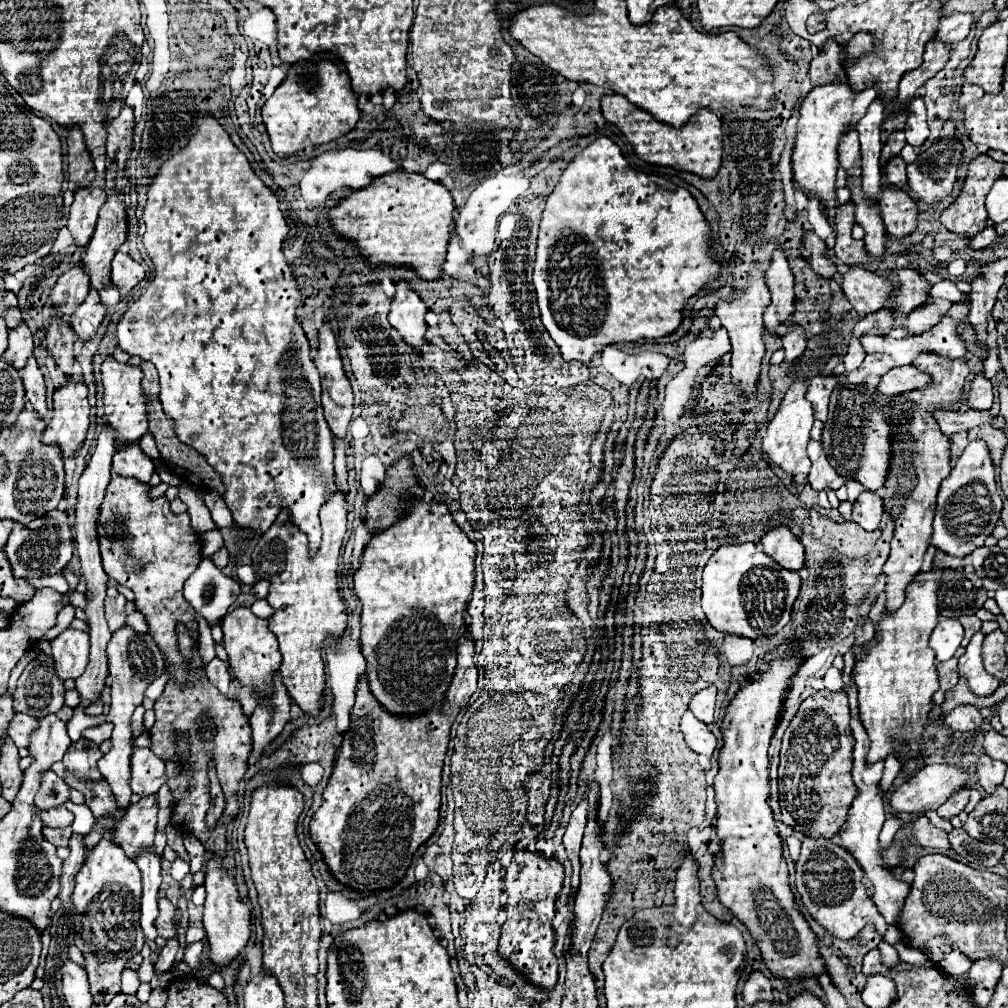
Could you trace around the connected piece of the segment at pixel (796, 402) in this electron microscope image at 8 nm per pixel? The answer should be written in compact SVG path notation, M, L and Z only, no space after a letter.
M796 380L788 388L788 392L786 392L776 416L770 420L766 434L764 434L764 440L762 440L764 454L774 464L778 464L784 472L790 472L790 474L808 474L808 470L810 470L810 458L806 454L806 446L810 442L810 428L814 422L814 410L812 410L812 404L804 398L806 388L808 388L806 380Z

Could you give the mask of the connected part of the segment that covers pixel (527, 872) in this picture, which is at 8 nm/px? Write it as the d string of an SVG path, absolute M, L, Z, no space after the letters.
M520 850L514 852L510 866L506 868L506 922L502 926L502 936L498 944L500 956L510 962L510 966L524 974L528 982L550 990L558 980L558 958L554 956L554 904L564 882L564 868L556 860L546 860L538 852Z

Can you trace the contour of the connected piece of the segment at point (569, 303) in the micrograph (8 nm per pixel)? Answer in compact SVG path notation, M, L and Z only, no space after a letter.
M606 136L596 138L588 148L584 148L564 170L558 186L548 196L542 222L540 222L540 234L538 234L538 246L536 246L536 262L534 262L534 288L538 294L538 306L542 314L542 324L546 326L550 338L558 344L560 354L566 362L578 360L582 364L588 364L594 354L604 350L604 346L616 344L616 342L636 342L640 338L662 338L678 330L682 322L682 310L686 306L686 300L694 294L698 294L706 284L716 280L720 276L720 262L716 258L716 252L712 250L712 236L710 226L700 212L696 200L692 194L684 188L678 188L670 184L668 180L646 174L640 170L634 170L626 158L622 156L620 148Z

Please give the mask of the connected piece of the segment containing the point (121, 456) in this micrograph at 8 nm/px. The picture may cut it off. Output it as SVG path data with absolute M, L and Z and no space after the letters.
M128 444L128 446L118 448L112 470L114 470L114 474L120 474L124 478L136 478L138 482L148 484L154 474L154 464L140 450L138 444Z

